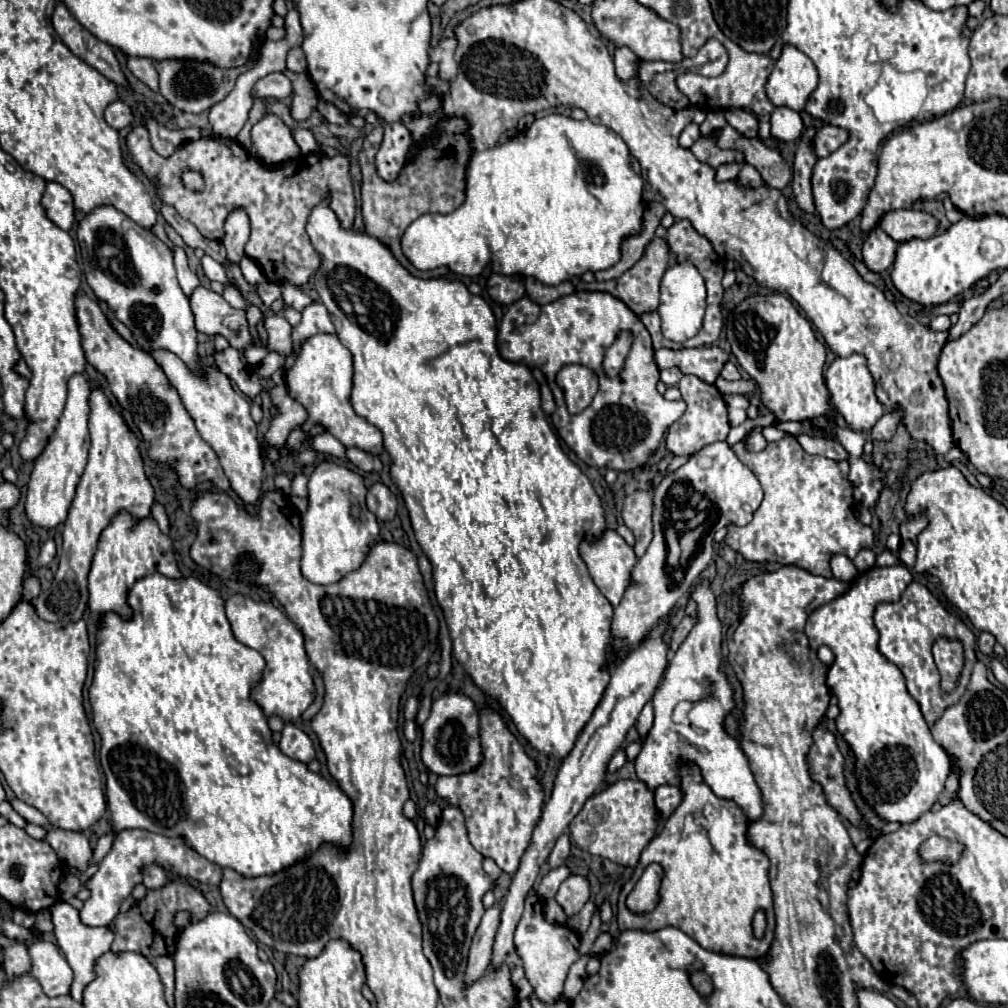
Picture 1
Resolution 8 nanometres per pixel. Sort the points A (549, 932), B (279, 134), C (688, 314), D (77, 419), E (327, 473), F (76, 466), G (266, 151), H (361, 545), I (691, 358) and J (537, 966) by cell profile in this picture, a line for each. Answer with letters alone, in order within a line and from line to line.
A J
B G
C
D F
E H
I

